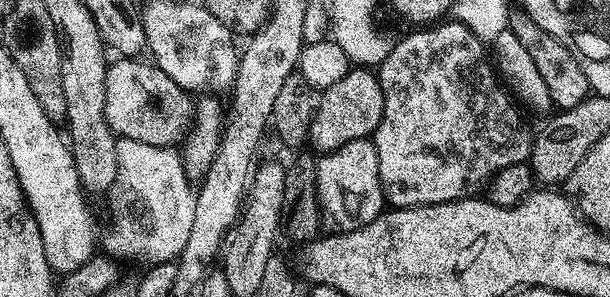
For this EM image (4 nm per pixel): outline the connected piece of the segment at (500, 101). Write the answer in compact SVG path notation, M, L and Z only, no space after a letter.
M441 21L436 25L426 26L424 29L410 30L413 32L406 39L401 39L398 43L394 42L390 46L389 55L379 65L379 78L385 100L383 101L383 117L371 138L375 145L375 153L379 153L381 192L385 195L386 204L393 209L398 207L426 207L432 203L446 203L456 199L472 199L480 196L486 190L487 184L493 176L503 169L507 169L507 165L526 162L532 153L535 131L525 124L525 119L521 116L522 108L514 102L510 92L503 86L502 80L495 74L495 67L490 56L489 59L485 56L486 44L482 43L479 37L475 37L475 33L471 33L471 29L464 23L460 21L445 22Z

